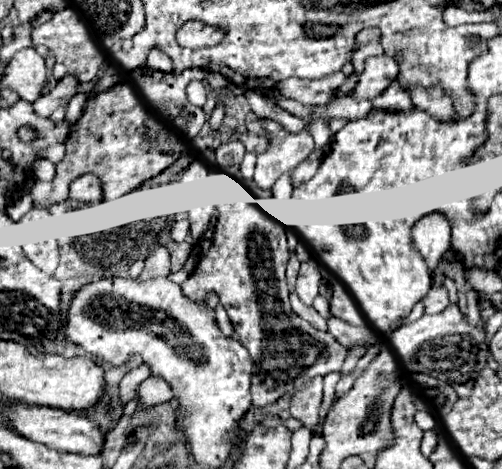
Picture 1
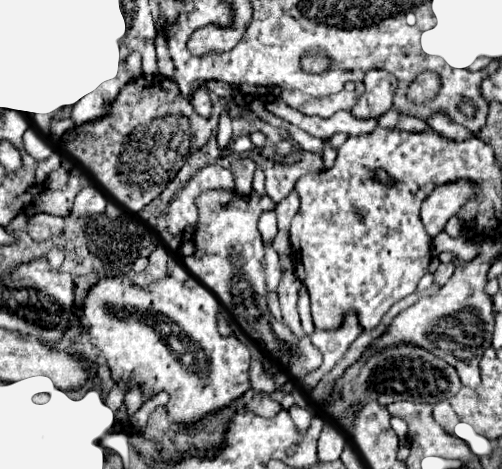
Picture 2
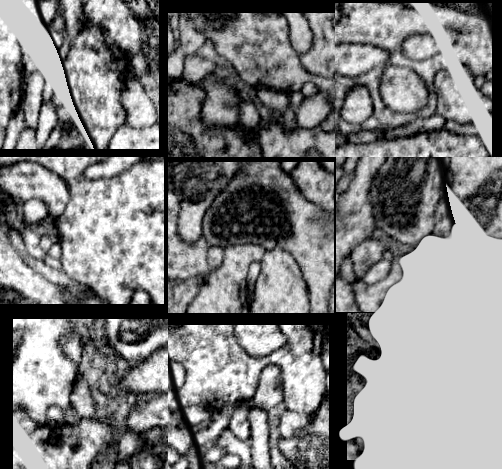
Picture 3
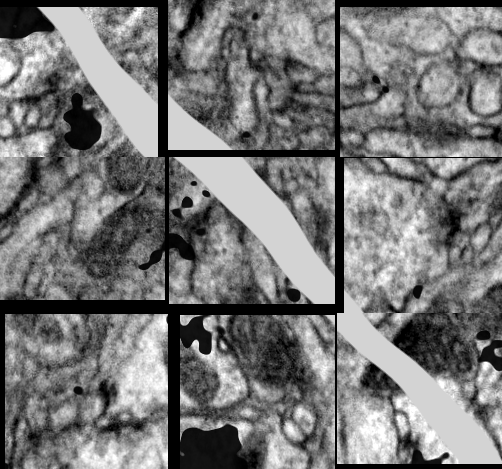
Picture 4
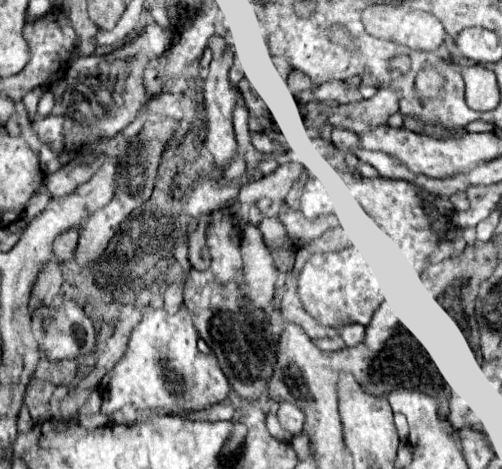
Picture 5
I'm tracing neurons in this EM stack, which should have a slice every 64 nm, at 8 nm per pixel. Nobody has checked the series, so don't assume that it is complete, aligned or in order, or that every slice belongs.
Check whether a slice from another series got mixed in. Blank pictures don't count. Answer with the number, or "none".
none

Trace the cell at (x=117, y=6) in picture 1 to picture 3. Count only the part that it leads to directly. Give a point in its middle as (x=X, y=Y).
(x=252, y=36)

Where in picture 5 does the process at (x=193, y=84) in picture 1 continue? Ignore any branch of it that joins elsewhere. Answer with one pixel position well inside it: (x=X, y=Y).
(x=166, y=104)

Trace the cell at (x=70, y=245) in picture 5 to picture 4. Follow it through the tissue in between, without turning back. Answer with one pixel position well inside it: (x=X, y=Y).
(x=50, y=243)

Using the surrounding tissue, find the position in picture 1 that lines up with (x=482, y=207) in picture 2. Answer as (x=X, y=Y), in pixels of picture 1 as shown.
(x=481, y=227)

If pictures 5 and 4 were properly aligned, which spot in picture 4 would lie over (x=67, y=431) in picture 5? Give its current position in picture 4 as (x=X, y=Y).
(x=67, y=438)

